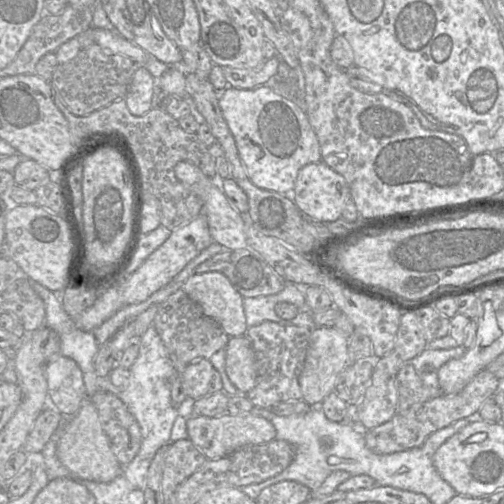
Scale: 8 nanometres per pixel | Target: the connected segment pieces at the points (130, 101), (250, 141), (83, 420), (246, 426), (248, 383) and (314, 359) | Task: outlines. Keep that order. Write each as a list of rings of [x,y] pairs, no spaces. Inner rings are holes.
[[[140,66],[134,73],[125,101],[129,111],[135,116],[143,116],[151,108],[155,78],[144,67]]]
[[[271,87],[229,88],[219,99],[219,106],[234,137],[246,172],[257,187],[278,193],[294,190],[299,171],[310,163],[322,161],[318,138],[303,107],[278,94]]]
[[[87,398],[78,412],[69,418],[69,421],[64,425],[56,454],[63,466],[83,480],[109,483],[123,474],[123,466],[111,450],[109,439],[102,429],[98,412],[90,399]]]
[[[250,413],[214,417],[192,414],[187,418],[186,425],[188,439],[209,460],[227,456],[243,446],[267,443],[276,437],[276,429],[270,421]]]
[[[244,336],[230,337],[226,347],[225,371],[229,380],[242,392],[249,392],[256,383],[257,362],[251,341]]]
[[[316,327],[310,336],[306,359],[299,376],[302,399],[309,405],[320,404],[335,391],[340,374],[349,365],[349,338],[335,327]]]

